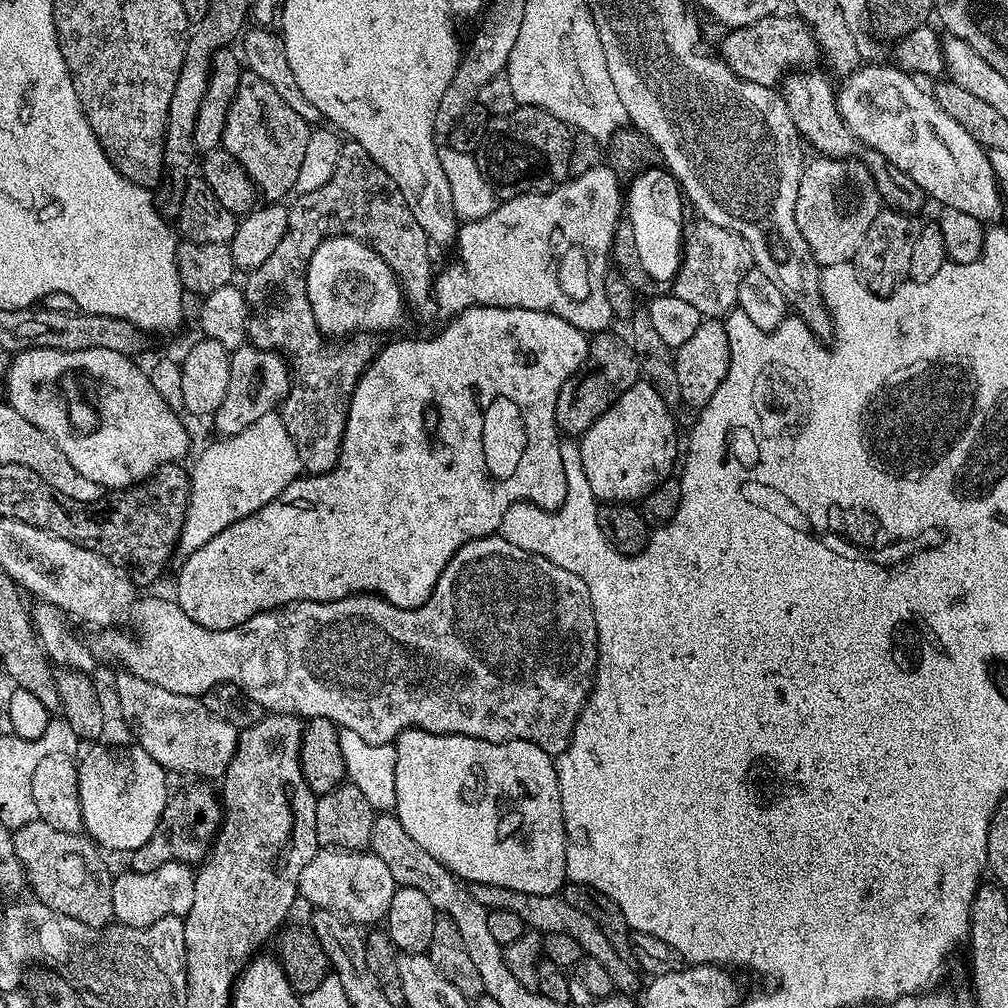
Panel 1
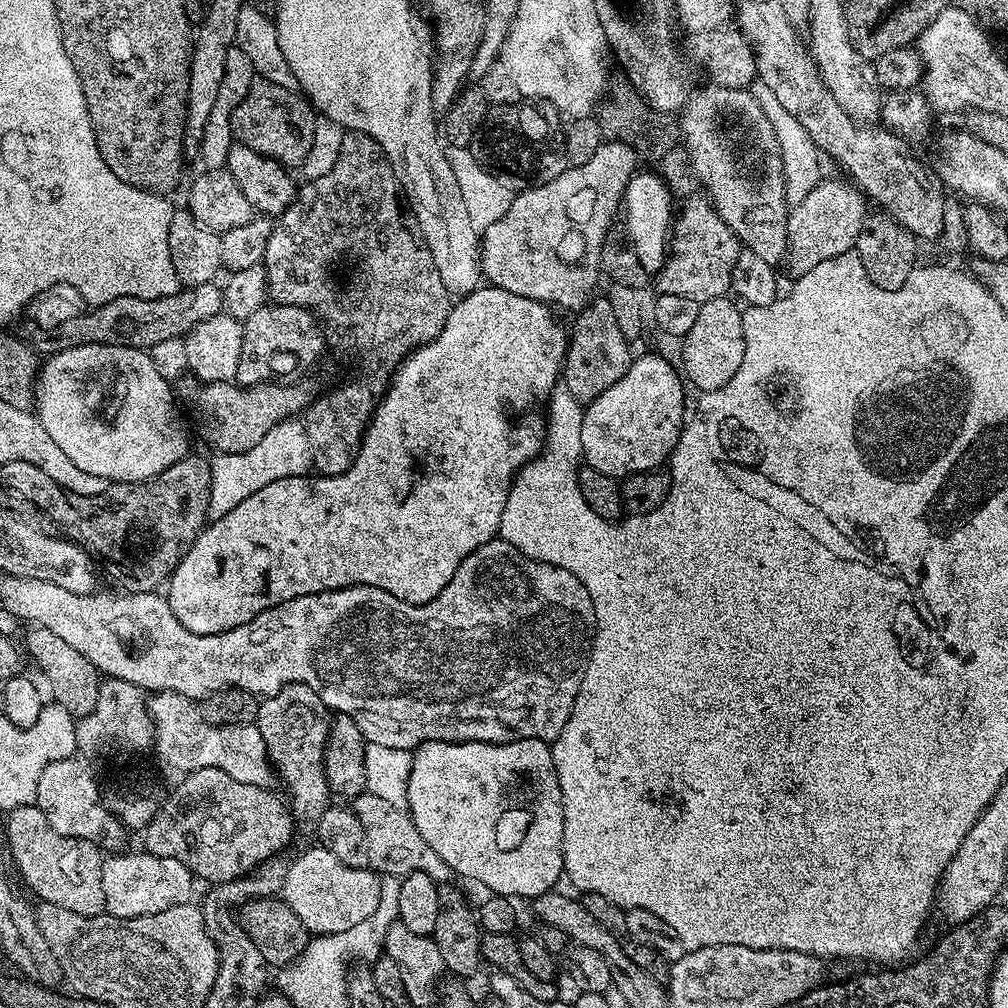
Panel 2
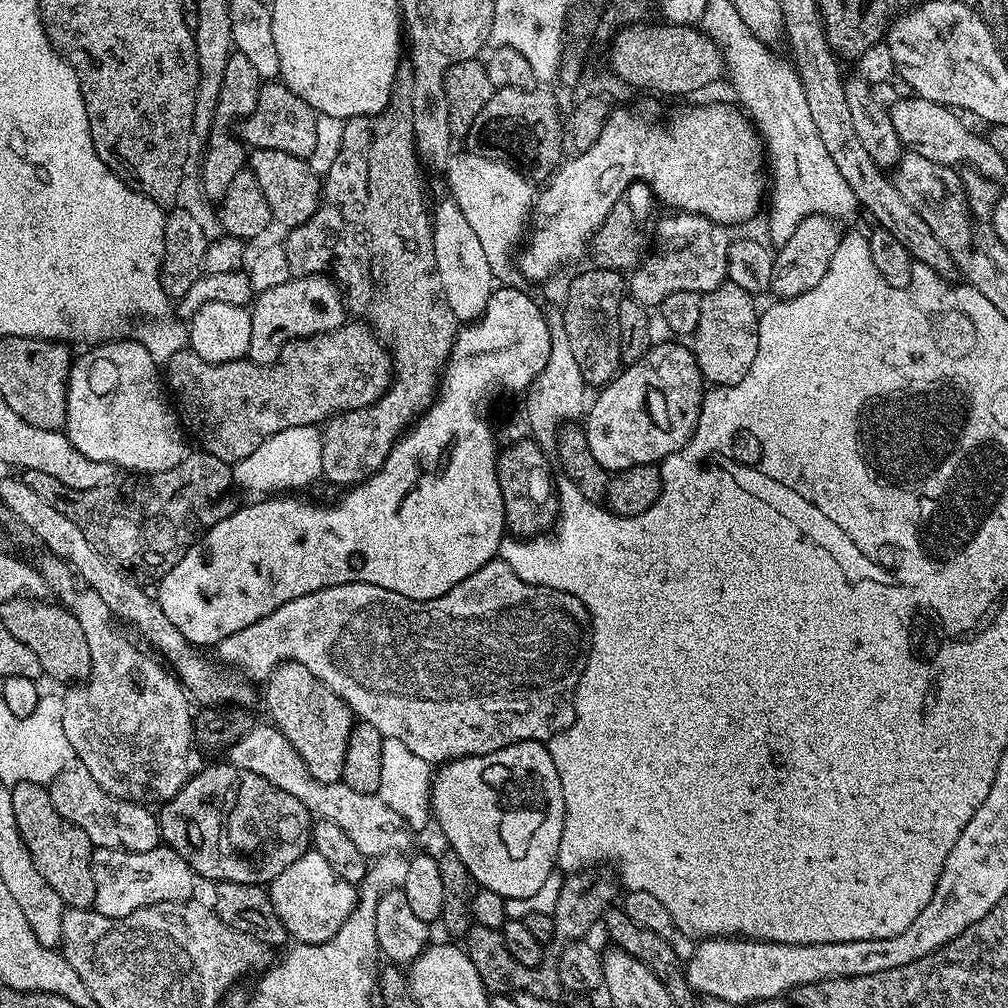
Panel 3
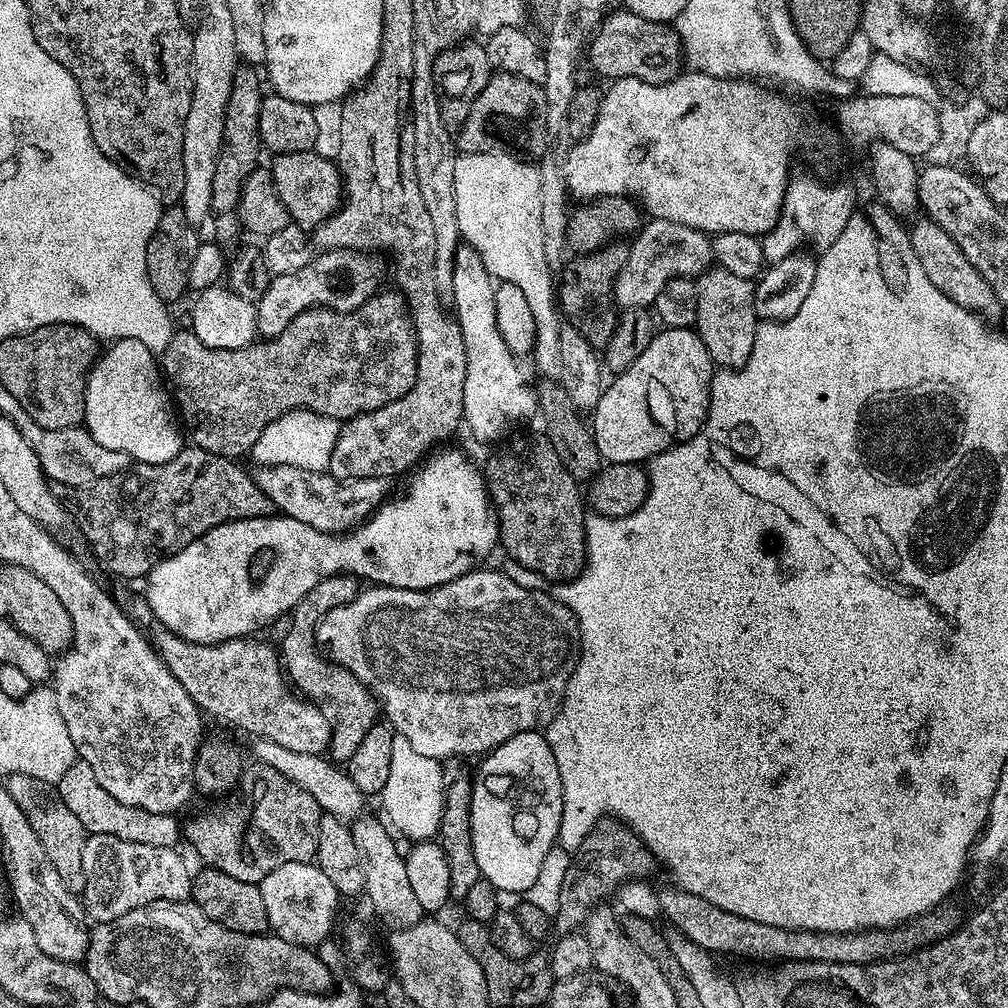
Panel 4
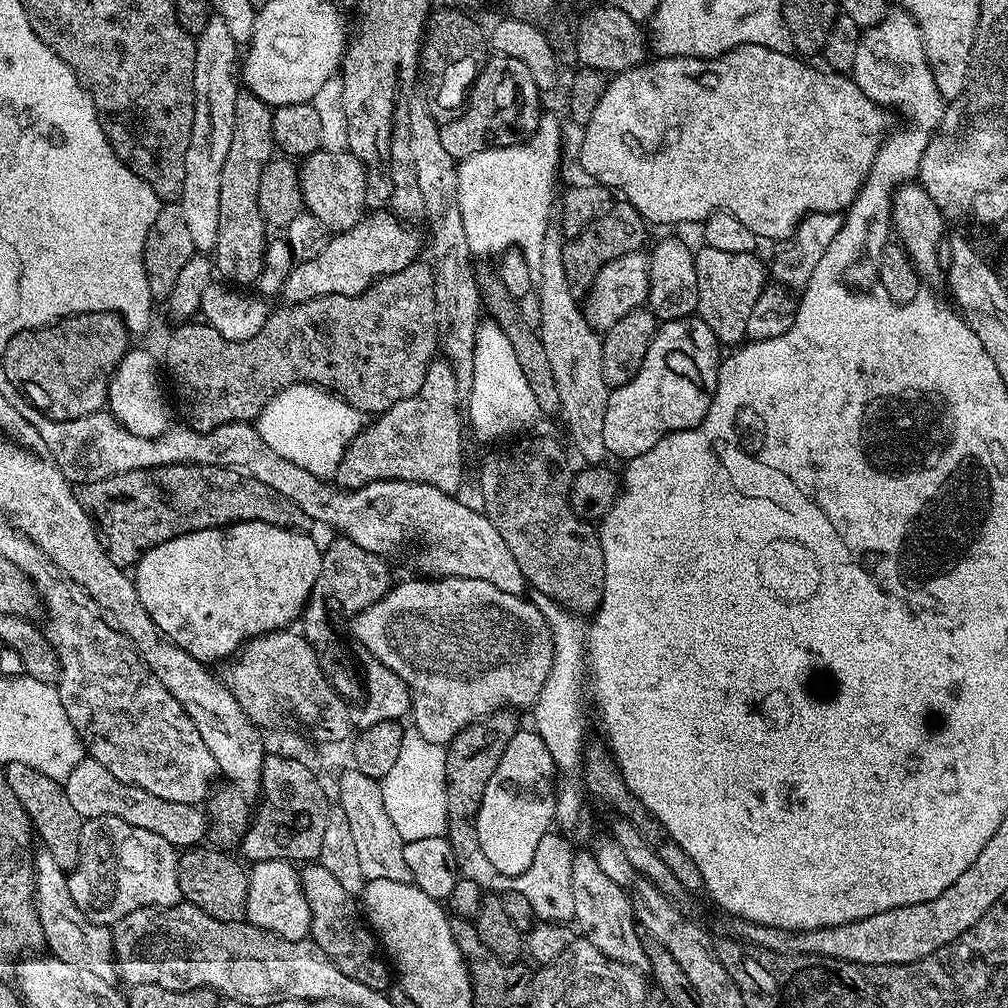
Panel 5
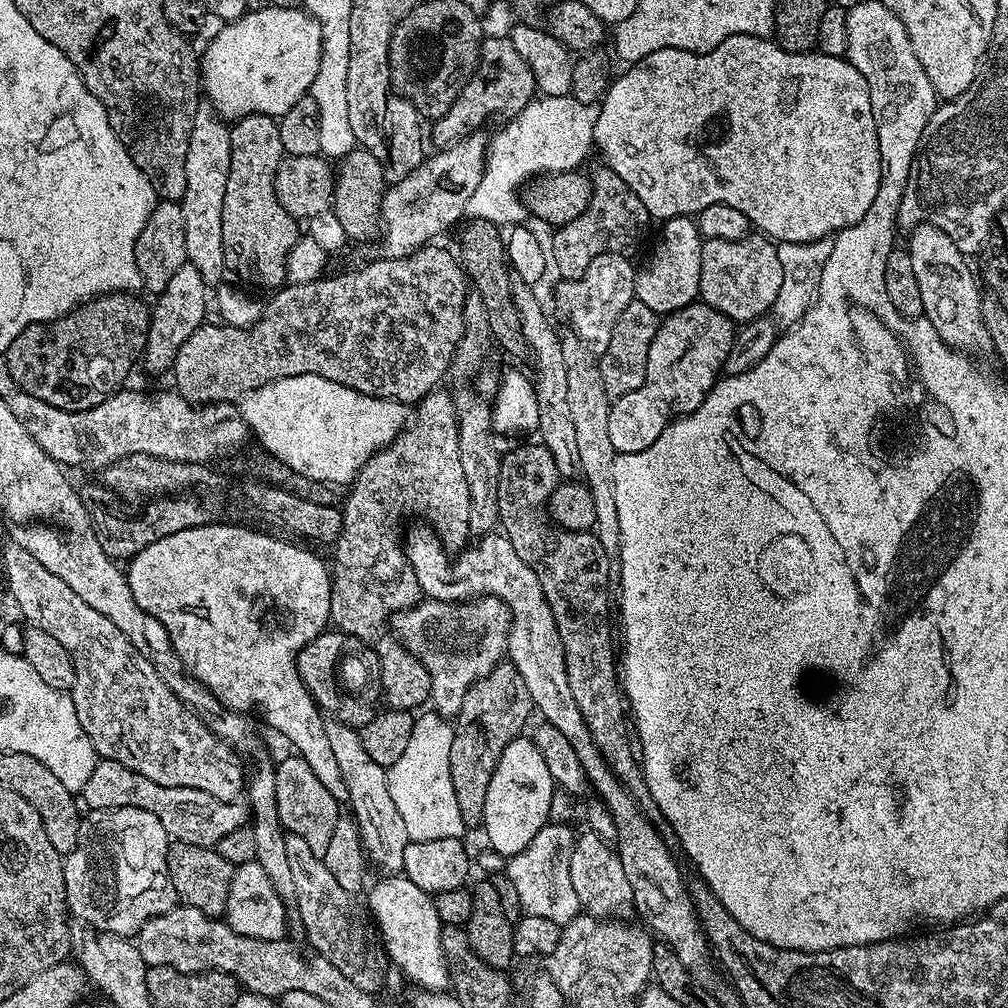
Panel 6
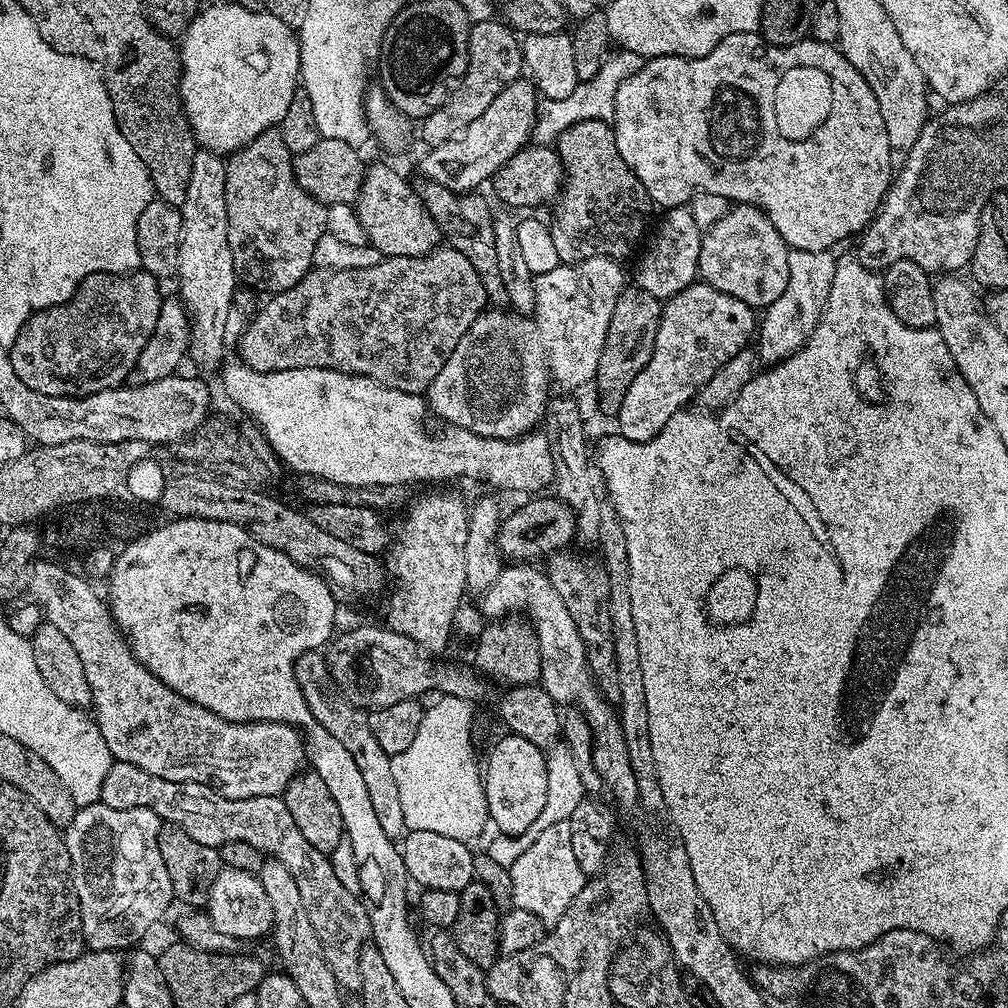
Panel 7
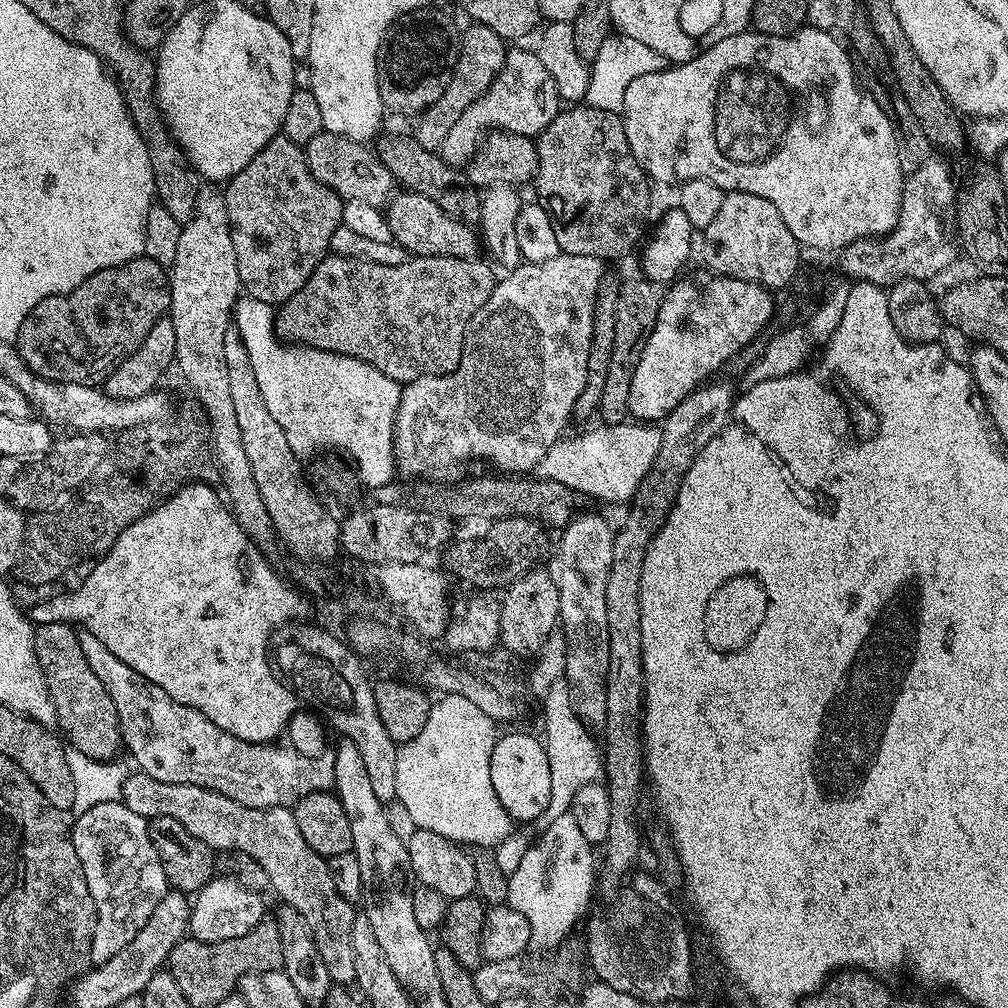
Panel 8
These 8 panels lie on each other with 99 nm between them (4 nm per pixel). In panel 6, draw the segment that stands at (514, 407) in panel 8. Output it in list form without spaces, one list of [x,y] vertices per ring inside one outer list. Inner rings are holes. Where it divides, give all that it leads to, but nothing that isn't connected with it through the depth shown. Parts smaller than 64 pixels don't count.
[[[607,252],[590,266],[586,266],[586,274],[580,280],[560,280],[556,288],[556,308],[568,319],[573,333],[588,346],[593,353],[606,350],[610,342],[610,330],[614,330],[614,322],[618,322],[618,314],[630,306],[635,297],[634,278],[637,265],[628,261],[627,255],[619,252]]]

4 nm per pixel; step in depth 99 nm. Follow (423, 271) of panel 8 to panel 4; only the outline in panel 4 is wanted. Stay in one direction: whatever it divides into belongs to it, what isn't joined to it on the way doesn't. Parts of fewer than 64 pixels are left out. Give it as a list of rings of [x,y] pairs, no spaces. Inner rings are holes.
[[[381,291],[373,296],[371,300],[368,300],[365,304],[360,304],[350,312],[337,312],[328,306],[308,308],[298,318],[294,318],[294,322],[290,322],[290,326],[286,326],[286,330],[282,330],[282,334],[265,339],[263,342],[250,343],[240,349],[214,349],[204,345],[191,330],[185,330],[185,332],[180,332],[180,330],[173,331],[172,338],[165,345],[162,353],[162,372],[170,385],[171,391],[174,393],[175,407],[186,425],[186,432],[190,440],[190,435],[192,435],[191,443],[195,447],[207,452],[213,452],[219,456],[240,458],[243,452],[244,455],[251,453],[252,448],[262,434],[262,430],[266,430],[266,426],[270,422],[282,418],[287,412],[296,412],[299,408],[305,408],[308,412],[317,412],[323,416],[329,416],[343,422],[351,420],[354,416],[360,416],[363,412],[378,410],[382,406],[402,398],[411,390],[416,381],[416,334],[412,330],[412,321],[406,315],[406,308],[402,303],[401,297],[395,291],[392,291],[393,293],[383,292]]]

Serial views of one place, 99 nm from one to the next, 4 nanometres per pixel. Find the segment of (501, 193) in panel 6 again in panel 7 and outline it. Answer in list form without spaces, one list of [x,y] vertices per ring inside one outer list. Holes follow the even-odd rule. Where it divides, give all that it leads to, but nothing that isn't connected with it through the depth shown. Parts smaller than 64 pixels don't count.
[[[617,49],[611,51],[605,62],[602,62],[594,78],[583,80],[574,90],[573,94],[564,99],[541,99],[536,109],[536,126],[534,136],[539,143],[551,145],[556,137],[560,136],[571,124],[577,124],[583,120],[611,121],[616,109],[618,86],[636,74],[644,65],[645,57],[634,54],[633,51]]]

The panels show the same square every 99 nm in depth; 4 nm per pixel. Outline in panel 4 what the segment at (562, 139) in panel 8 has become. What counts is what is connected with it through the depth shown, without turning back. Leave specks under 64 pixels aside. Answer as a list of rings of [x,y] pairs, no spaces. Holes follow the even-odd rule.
[[[609,242],[596,252],[573,255],[563,265],[564,273],[558,276],[558,306],[567,323],[575,328],[590,346],[597,350],[610,342],[616,329],[617,309],[614,307],[614,286],[622,266],[628,261],[629,245],[624,242]]]

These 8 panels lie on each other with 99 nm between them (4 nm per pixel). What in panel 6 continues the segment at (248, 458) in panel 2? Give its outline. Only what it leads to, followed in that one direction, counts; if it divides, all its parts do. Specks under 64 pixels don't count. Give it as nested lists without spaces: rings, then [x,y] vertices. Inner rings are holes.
[[[302,374],[301,376],[291,376],[290,378],[282,378],[281,380],[272,380],[268,384],[264,384],[261,388],[254,388],[247,396],[243,397],[238,404],[239,410],[244,416],[245,422],[248,424],[249,433],[253,437],[260,439],[259,447],[265,453],[276,456],[286,466],[298,474],[305,475],[308,479],[323,480],[326,483],[337,486],[351,485],[356,478],[356,473],[360,471],[360,467],[378,450],[382,450],[392,441],[399,432],[404,431],[410,420],[409,405],[399,404],[397,400],[387,400],[386,398],[378,398],[377,396],[367,396],[358,390],[350,390],[350,386],[342,386],[338,382],[330,382],[330,378],[322,378],[314,374]]]

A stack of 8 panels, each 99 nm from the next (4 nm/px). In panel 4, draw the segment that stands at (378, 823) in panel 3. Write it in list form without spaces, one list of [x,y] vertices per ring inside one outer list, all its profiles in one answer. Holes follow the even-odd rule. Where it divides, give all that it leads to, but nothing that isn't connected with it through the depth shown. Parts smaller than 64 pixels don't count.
[[[257,739],[253,744],[256,744],[252,748],[253,754],[256,755],[255,759],[259,763],[278,770],[278,774],[290,778],[290,782],[302,786],[302,790],[306,790],[306,794],[310,794],[314,798],[314,802],[318,802],[321,813],[337,816],[339,820],[351,822],[365,811],[366,797],[364,793],[358,790],[358,786],[354,786],[354,782],[343,767],[332,763],[323,755],[286,750],[286,746],[279,744],[276,739]]]

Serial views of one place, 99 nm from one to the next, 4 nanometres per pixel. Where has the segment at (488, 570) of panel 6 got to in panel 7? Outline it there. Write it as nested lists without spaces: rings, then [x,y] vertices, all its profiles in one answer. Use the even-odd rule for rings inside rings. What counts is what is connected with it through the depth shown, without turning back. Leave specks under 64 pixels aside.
[[[512,562],[501,567],[497,580],[479,597],[480,608],[488,618],[507,617],[515,613],[512,612],[515,608],[525,608],[528,611],[527,619],[540,646],[540,687],[546,690],[546,694],[550,694],[557,706],[581,704],[584,707],[592,741],[593,766],[601,775],[603,791],[612,795],[611,803],[617,809],[635,809],[638,802],[638,782],[634,782],[634,770],[630,770],[630,754],[626,750],[626,738],[622,738],[619,715],[614,711],[613,705],[611,708],[592,689],[593,677],[588,667],[588,654],[584,650],[578,628],[574,626],[570,612],[563,605],[562,598],[558,598],[558,592],[554,590],[547,575],[536,568],[539,567],[528,562]]]

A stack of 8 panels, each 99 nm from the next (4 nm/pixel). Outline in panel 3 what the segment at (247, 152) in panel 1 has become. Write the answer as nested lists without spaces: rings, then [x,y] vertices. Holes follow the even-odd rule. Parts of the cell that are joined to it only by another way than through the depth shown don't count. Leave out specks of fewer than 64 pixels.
[[[264,82],[260,85],[258,106],[254,106],[252,113],[242,122],[242,139],[249,149],[282,150],[286,154],[307,158],[314,150],[317,115],[316,109],[283,82]]]

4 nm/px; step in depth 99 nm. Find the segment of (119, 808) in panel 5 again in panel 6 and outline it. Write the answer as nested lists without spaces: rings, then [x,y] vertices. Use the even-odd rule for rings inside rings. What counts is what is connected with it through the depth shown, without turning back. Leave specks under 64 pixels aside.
[[[103,758],[97,759],[94,766],[94,774],[90,774],[82,793],[82,800],[89,805],[89,809],[98,808],[137,808],[138,810],[150,810],[158,822],[166,830],[166,834],[173,840],[190,842],[194,846],[206,846],[207,848],[216,845],[219,840],[226,838],[230,830],[238,830],[245,827],[250,820],[250,809],[247,803],[233,802],[231,800],[219,800],[202,790],[193,788],[183,788],[182,786],[158,786],[151,778],[146,778],[146,774],[138,774],[138,770],[130,770],[130,766],[122,766],[122,762],[114,762]]]

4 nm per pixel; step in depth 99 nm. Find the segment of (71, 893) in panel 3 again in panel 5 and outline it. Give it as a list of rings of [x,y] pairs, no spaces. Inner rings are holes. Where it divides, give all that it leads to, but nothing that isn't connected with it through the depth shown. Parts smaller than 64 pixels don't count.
[[[14,762],[3,769],[6,774],[6,782],[10,782],[10,790],[18,794],[18,802],[26,810],[26,814],[32,820],[35,835],[42,843],[43,851],[48,852],[58,862],[58,866],[64,873],[71,873],[76,867],[80,857],[80,835],[82,834],[83,818],[74,810],[70,798],[66,798],[66,790],[63,783],[54,778],[46,778],[34,766],[22,766],[22,762]]]

